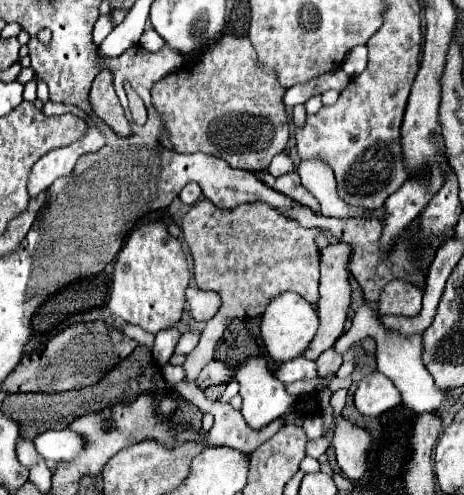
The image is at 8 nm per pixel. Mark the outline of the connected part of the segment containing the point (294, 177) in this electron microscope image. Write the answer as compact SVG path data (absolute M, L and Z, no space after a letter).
M255 172L255 176L257 176L261 182L265 182L269 188L273 188L273 190L289 196L291 200L297 200L299 204L311 208L313 212L319 212L319 202L315 200L315 196L313 196L309 190L305 190L305 188L301 186L297 172L289 172L289 174L283 174L283 176L279 176L279 178L271 176L269 172Z

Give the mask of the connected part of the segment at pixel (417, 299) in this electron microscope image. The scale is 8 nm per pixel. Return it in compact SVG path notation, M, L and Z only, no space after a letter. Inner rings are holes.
M393 280L389 282L377 302L377 314L379 316L415 316L421 310L421 298L423 290L415 284L409 284L405 280Z

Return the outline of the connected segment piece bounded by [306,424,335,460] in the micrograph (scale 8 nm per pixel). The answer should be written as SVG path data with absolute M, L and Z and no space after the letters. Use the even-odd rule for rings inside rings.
M335 424L327 430L327 434L325 436L321 436L321 438L317 438L315 440L309 440L309 444L306 446L307 456L311 456L311 458L321 458L325 452L327 452L327 448L329 448L329 444L331 444L331 436L333 436L333 430L335 430Z

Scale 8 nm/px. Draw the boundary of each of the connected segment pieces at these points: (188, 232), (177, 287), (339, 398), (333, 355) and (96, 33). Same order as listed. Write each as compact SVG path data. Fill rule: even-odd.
M207 198L191 206L183 218L181 230L193 256L197 286L217 292L223 300L219 314L206 322L199 344L187 354L183 364L187 382L195 382L203 366L213 358L215 344L229 320L239 316L263 316L271 296L287 290L299 294L311 305L317 304L321 250L315 238L321 230L301 228L293 218L277 212L277 208L265 202L243 204L235 210L219 210Z
M163 222L143 224L129 236L115 260L107 308L125 322L137 324L143 330L157 334L181 320L189 276L189 262L181 242L167 232L167 226Z
M341 388L337 392L333 392L333 398L331 398L331 408L333 408L333 418L341 418L341 412L345 408L345 398L347 398L347 390Z
M325 350L317 358L317 376L323 380L329 376L335 376L339 366L341 366L341 354L337 354L335 350Z
M101 14L99 20L95 22L95 28L93 28L93 42L95 44L101 44L105 40L105 36L109 36L109 32L115 28L113 20L109 14Z

